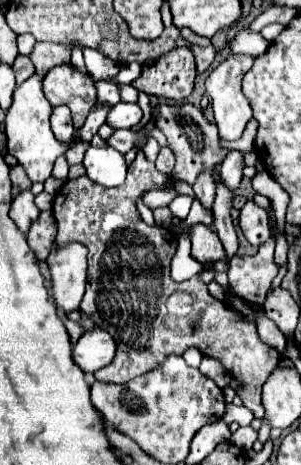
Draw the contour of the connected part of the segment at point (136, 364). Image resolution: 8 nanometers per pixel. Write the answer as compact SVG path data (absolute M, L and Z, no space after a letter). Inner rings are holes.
M138 152L122 186L104 188L82 176L66 180L54 198L52 212L58 224L56 242L82 242L88 248L88 292L82 298L80 310L98 328L110 332L118 344L114 362L94 372L94 376L102 382L124 384L154 370L162 364L166 354L182 354L186 348L196 346L202 354L224 364L224 368L240 382L236 394L244 406L262 420L262 384L280 362L280 354L276 350L272 354L272 348L260 340L256 326L246 322L238 310L212 298L200 276L182 284L170 278L170 260L176 252L178 236L168 228L148 226L134 204L144 192L158 188L170 188L168 176L160 174L156 166L144 158L144 152ZM174 290L192 294L194 310L190 316L180 318L166 310L166 298Z

